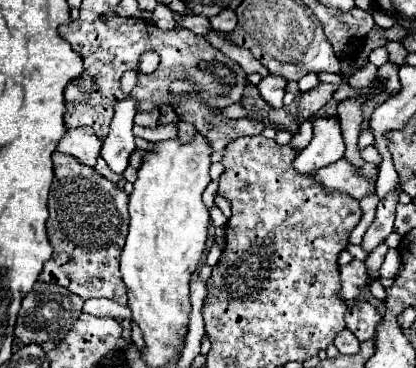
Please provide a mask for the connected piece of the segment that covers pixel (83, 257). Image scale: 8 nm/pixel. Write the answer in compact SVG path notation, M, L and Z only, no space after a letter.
M54 152L54 182L50 188L50 198L48 198L48 238L50 244L54 246L54 256L50 262L44 264L44 270L40 272L42 282L52 282L58 286L68 288L70 292L82 296L84 300L88 298L110 298L118 304L126 306L126 288L122 282L118 258L124 246L124 238L128 234L128 196L124 190L116 188L114 182L106 180L100 176L94 168L78 164L74 156Z

